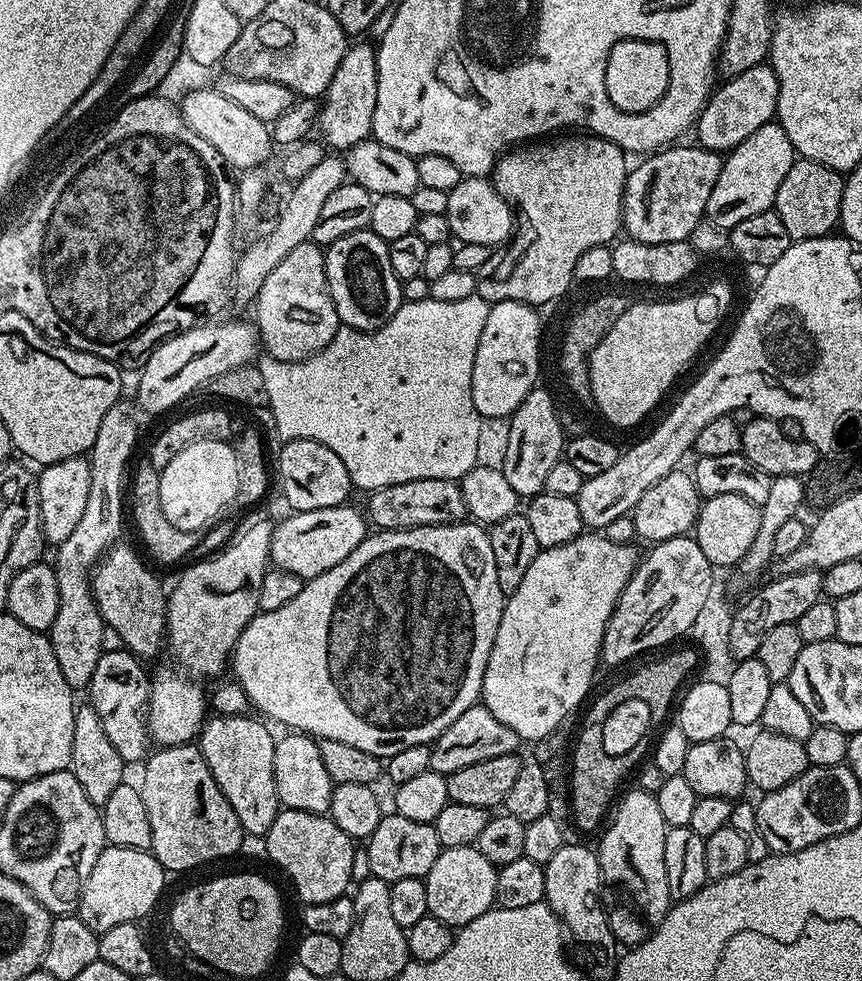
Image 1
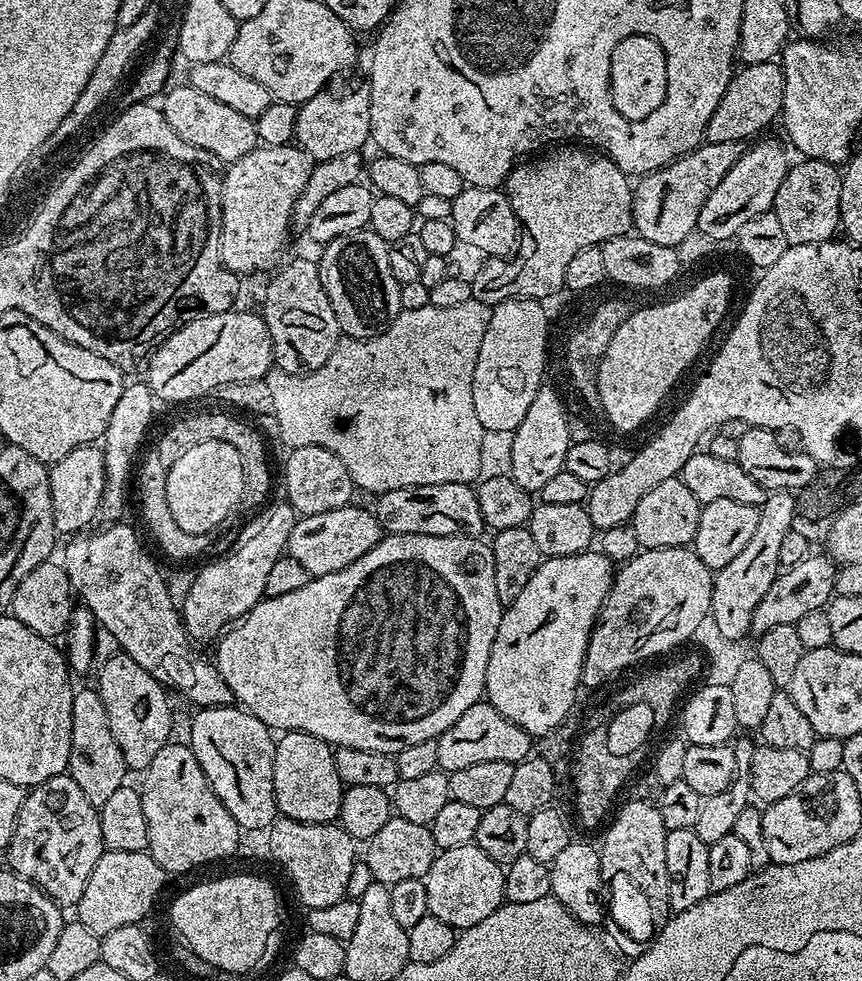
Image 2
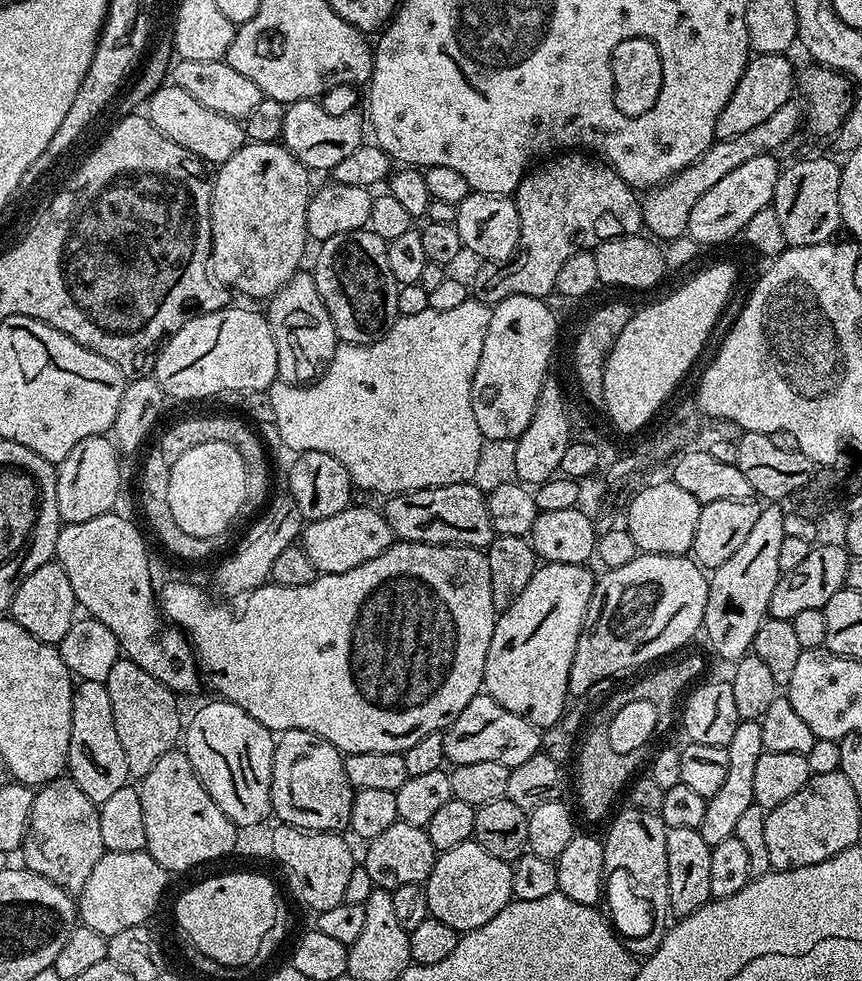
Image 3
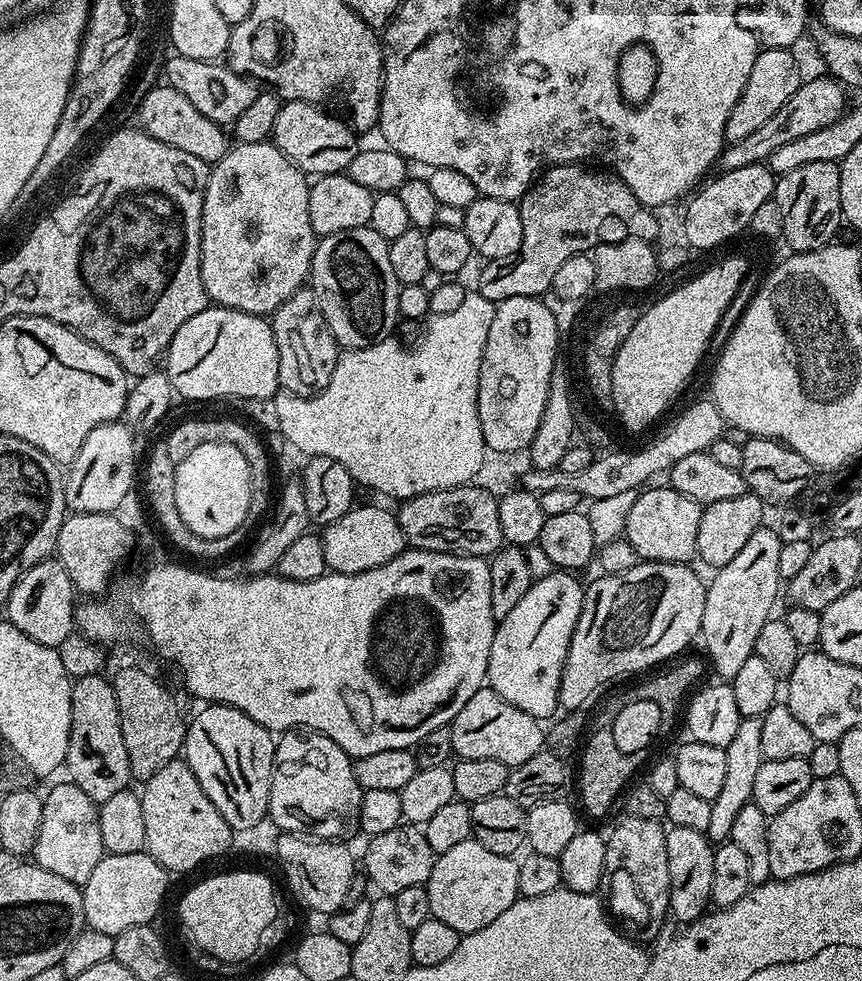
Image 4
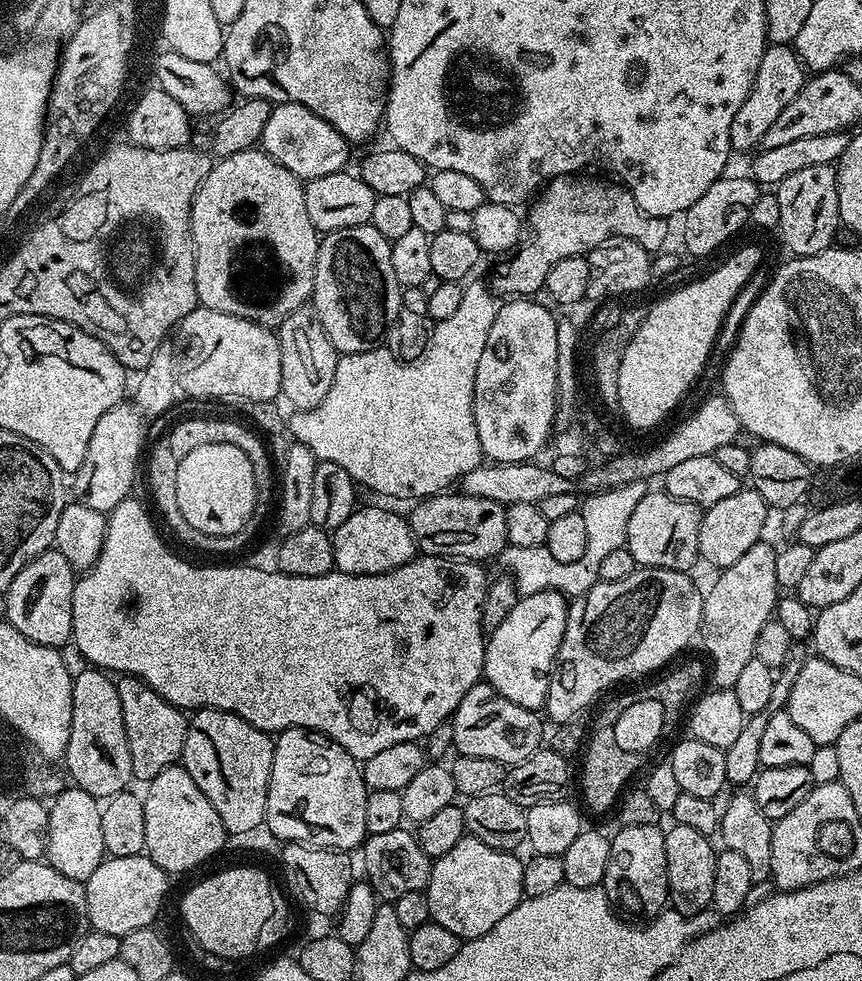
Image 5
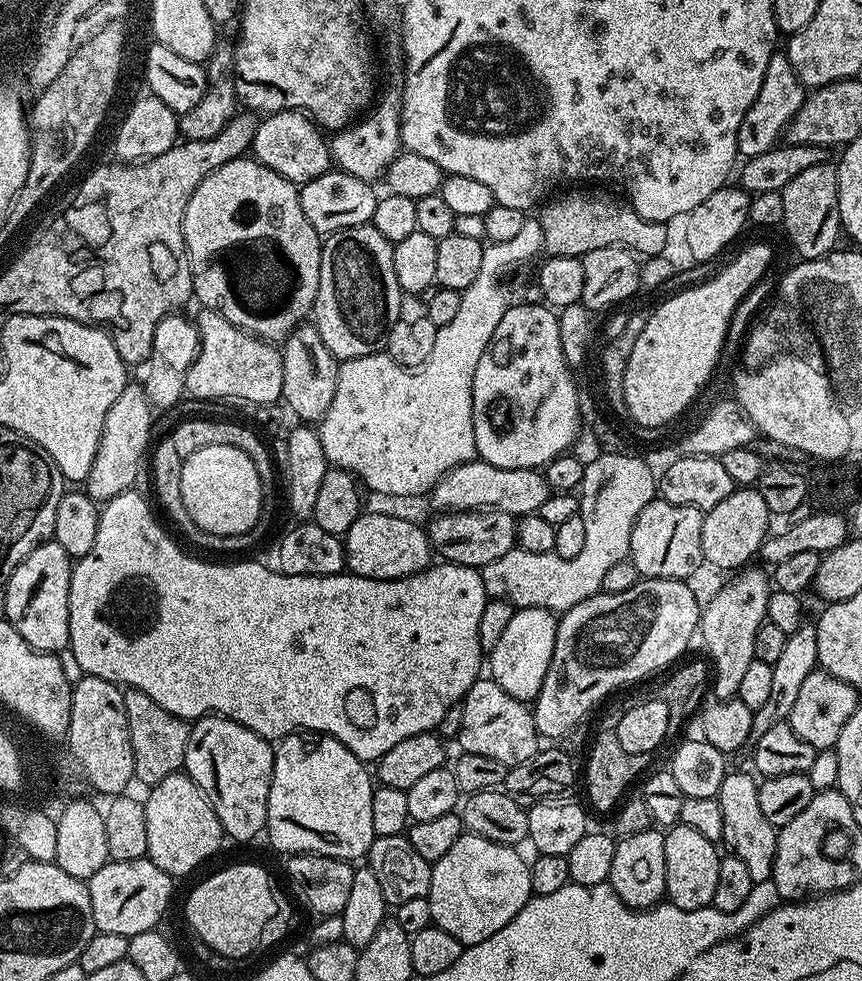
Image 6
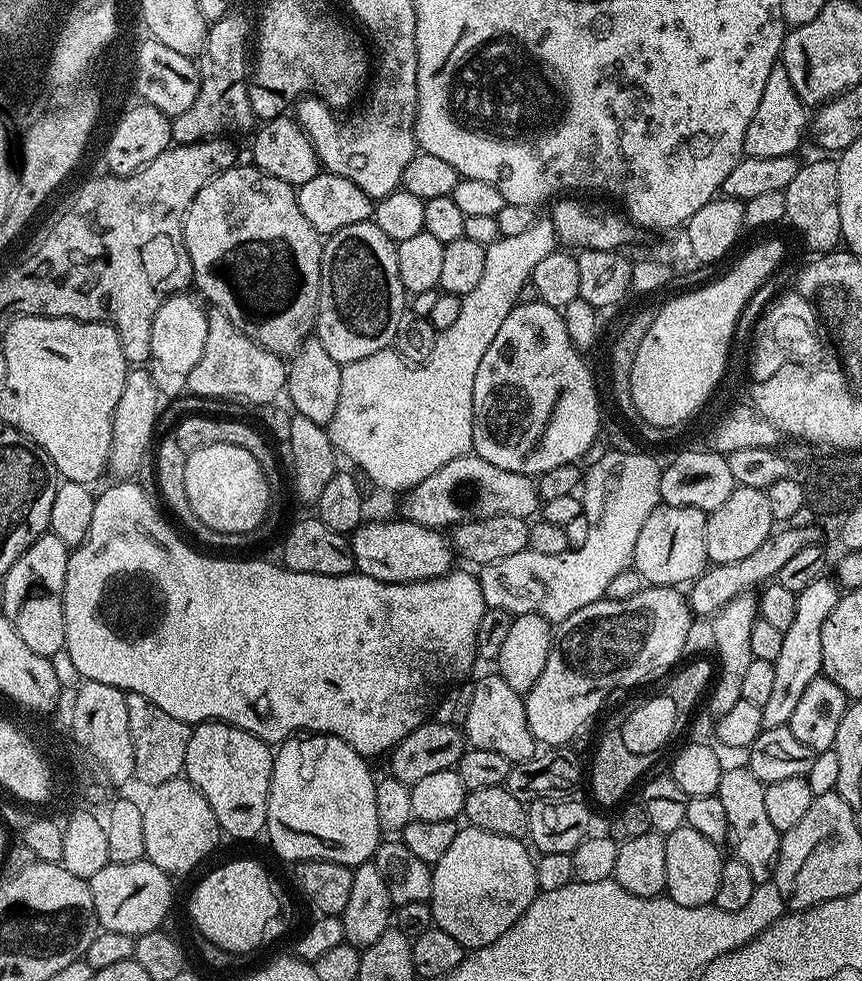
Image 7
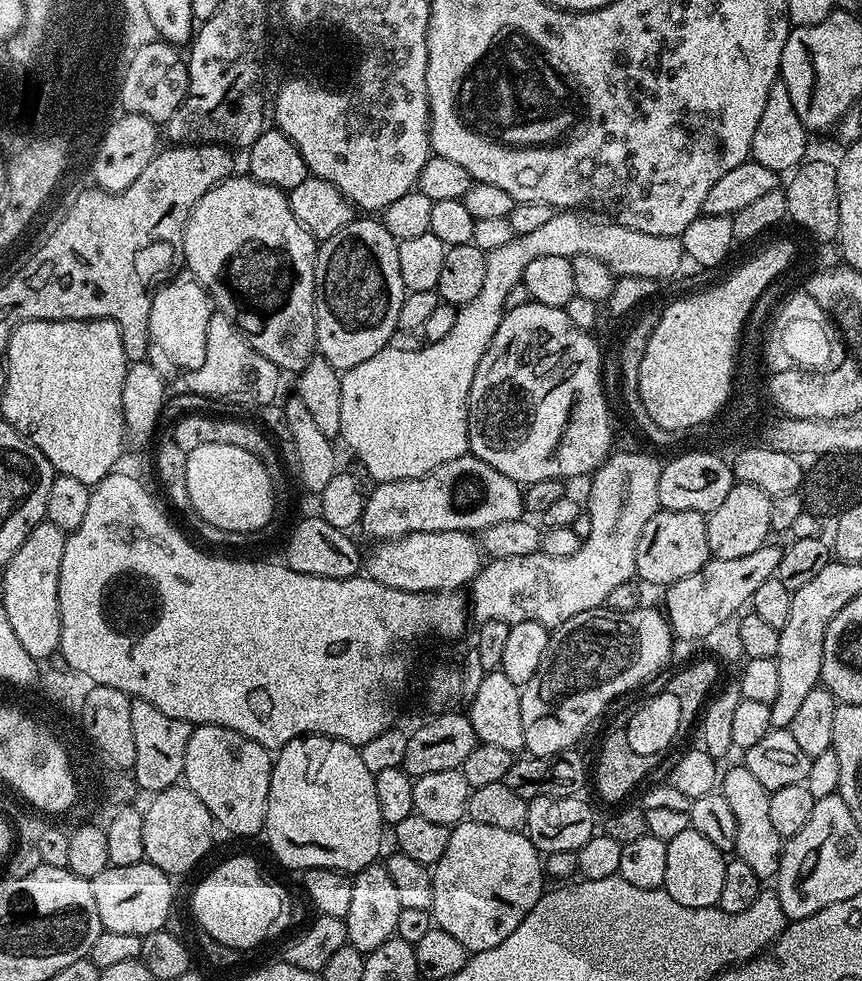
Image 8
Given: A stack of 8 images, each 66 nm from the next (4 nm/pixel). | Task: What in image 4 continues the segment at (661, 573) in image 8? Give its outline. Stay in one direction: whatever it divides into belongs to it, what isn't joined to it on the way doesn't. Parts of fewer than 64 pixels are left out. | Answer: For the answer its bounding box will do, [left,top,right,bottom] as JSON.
[623,486,702,564]

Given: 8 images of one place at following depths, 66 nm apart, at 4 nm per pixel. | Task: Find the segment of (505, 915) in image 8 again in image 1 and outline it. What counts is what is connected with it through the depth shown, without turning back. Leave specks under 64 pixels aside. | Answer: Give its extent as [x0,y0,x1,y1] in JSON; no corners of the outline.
[423,846,497,930]

